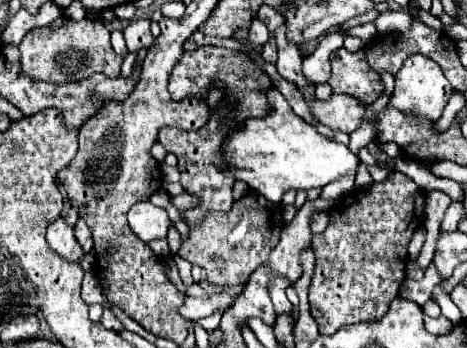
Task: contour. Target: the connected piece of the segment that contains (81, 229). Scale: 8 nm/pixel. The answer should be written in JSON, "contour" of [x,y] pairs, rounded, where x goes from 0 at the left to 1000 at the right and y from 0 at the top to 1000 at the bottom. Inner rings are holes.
{"contour":[[[167,629],[167,641],[158,647],[158,664],[163,664],[163,687],[167,698],[176,704],[180,727],[193,727],[197,721],[197,670],[193,670],[193,652],[180,641],[180,629]]]}

